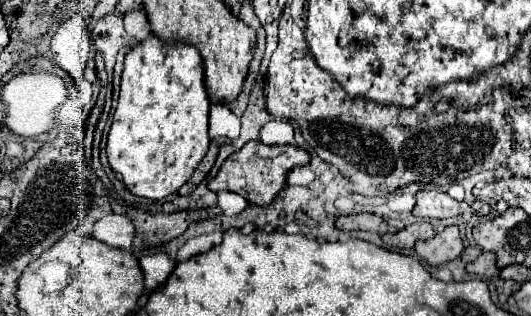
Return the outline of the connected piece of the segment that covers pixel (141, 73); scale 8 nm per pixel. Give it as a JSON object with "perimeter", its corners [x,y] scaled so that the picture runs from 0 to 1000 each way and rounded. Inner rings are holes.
{"perimeter":[[[282,108],[279,127],[267,127],[237,165],[226,310],[215,354],[211,405],[203,418],[203,513],[218,551],[230,551],[237,595],[282,633],[301,633],[331,608],[369,538],[395,462],[392,430],[392,348],[395,310],[384,272],[384,190],[373,152],[358,139],[316,139],[301,133],[298,114]]]}

